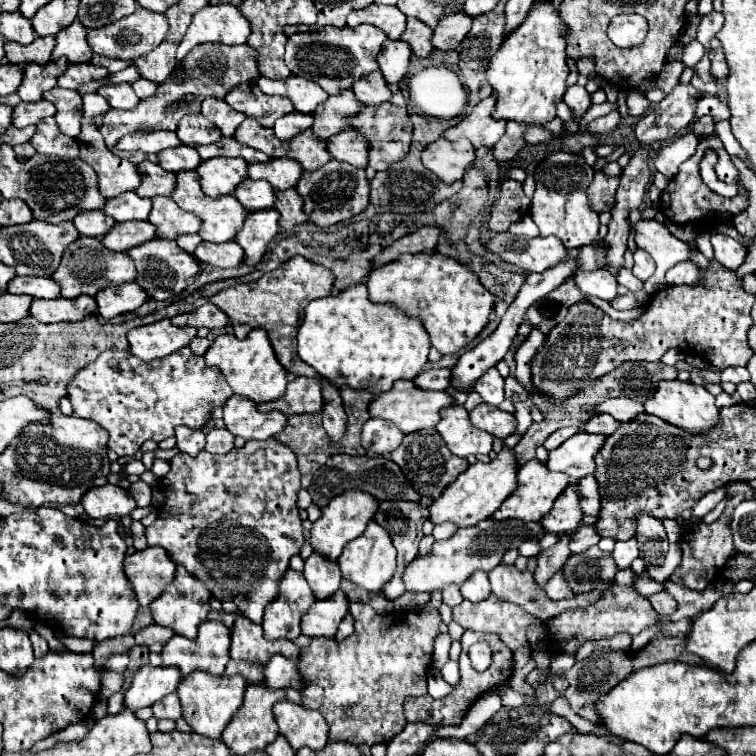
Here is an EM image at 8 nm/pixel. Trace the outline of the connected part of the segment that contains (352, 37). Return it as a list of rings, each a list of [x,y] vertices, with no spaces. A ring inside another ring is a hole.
[[[360,24],[356,28],[326,26],[310,32],[294,32],[292,36],[288,36],[284,60],[294,76],[310,78],[312,82],[320,84],[328,94],[340,94],[342,90],[352,88],[358,78],[378,70],[376,54],[382,48],[384,40],[386,34],[370,24]]]

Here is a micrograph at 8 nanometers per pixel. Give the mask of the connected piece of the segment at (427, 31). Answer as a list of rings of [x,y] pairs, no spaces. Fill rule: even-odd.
[[[408,18],[406,20],[406,30],[402,34],[402,40],[406,40],[412,46],[412,52],[420,58],[428,58],[434,50],[432,42],[432,28],[428,28],[426,24],[422,24],[416,18]]]

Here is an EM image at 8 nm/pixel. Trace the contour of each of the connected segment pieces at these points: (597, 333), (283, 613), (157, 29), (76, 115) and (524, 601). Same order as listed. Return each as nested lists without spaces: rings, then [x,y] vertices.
[[[696,254],[691,260],[698,266],[704,266],[708,270],[706,284],[704,286],[662,286],[658,292],[652,294],[652,302],[644,306],[644,312],[628,322],[612,320],[604,310],[590,302],[578,302],[568,308],[566,318],[554,326],[554,330],[546,336],[546,342],[538,348],[530,362],[532,370],[532,384],[534,390],[552,402],[562,402],[562,398],[572,398],[578,394],[578,390],[584,390],[594,382],[594,378],[600,378],[602,374],[608,374],[610,370],[618,368],[626,360],[660,360],[668,348],[694,348],[700,358],[708,360],[710,364],[718,366],[720,370],[728,366],[746,366],[750,356],[754,354],[748,346],[746,332],[752,326],[750,308],[754,304],[754,296],[744,290],[744,280],[738,276],[736,270],[726,270],[720,262],[708,260],[704,254]]]
[[[288,568],[278,584],[280,592],[270,606],[266,606],[266,614],[262,620],[264,638],[266,640],[294,640],[300,636],[300,616],[314,604],[314,594],[306,582],[306,578]]]
[[[138,8],[134,14],[120,18],[114,24],[90,30],[88,32],[88,44],[100,56],[120,58],[120,60],[136,60],[136,58],[148,54],[150,50],[154,50],[164,40],[166,32],[168,32],[168,22],[166,22],[164,14],[150,12],[146,8]]]
[[[60,86],[48,90],[44,94],[48,102],[56,106],[56,122],[60,126],[60,132],[76,138],[80,134],[80,118],[82,118],[82,98],[76,90],[64,90]]]
[[[496,566],[494,570],[490,570],[490,584],[492,584],[492,594],[496,594],[502,600],[514,602],[518,606],[522,606],[526,612],[534,614],[536,618],[540,618],[542,622],[554,618],[556,614],[564,612],[566,608],[576,608],[582,606],[586,602],[596,600],[598,596],[604,594],[606,588],[598,588],[584,594],[578,594],[570,600],[550,600],[544,592],[544,588],[536,582],[536,578],[526,570],[520,572],[516,566]]]

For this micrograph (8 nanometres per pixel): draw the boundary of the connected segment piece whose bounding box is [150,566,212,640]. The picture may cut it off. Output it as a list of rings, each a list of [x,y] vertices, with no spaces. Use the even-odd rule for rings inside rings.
[[[178,566],[176,574],[174,574],[174,582],[168,588],[168,592],[162,598],[158,598],[158,600],[154,600],[150,604],[154,622],[158,626],[168,626],[176,634],[194,640],[196,634],[198,634],[200,622],[204,622],[206,616],[208,616],[208,612],[210,612],[210,598],[212,598],[209,590],[205,589],[203,584],[198,583],[198,579],[190,576],[183,566]],[[180,590],[184,590],[184,594],[180,594]]]

